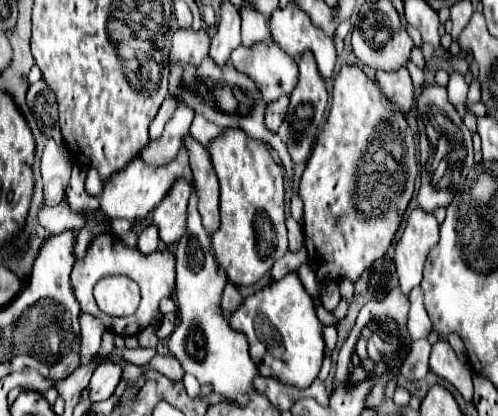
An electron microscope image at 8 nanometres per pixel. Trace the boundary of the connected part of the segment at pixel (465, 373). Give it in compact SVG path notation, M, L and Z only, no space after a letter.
M438 340L432 346L430 352L430 370L436 372L440 378L448 380L464 400L472 400L474 388L472 388L472 372L468 366L462 366L462 362L456 358L454 350L446 340Z

